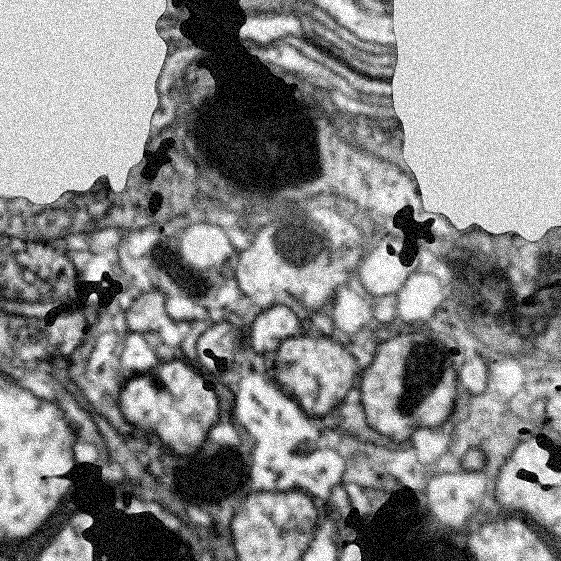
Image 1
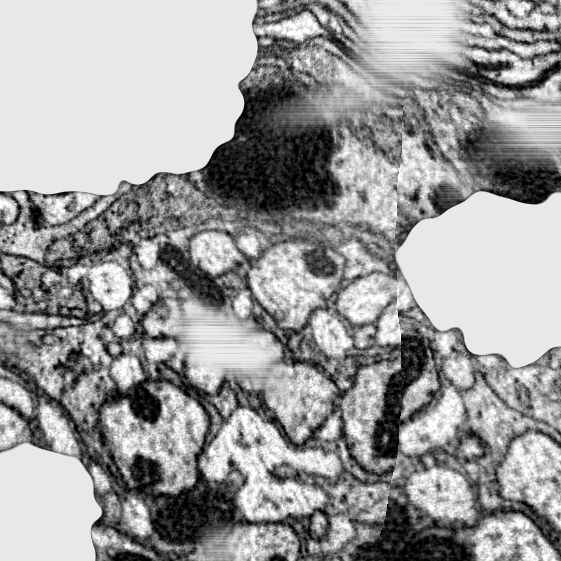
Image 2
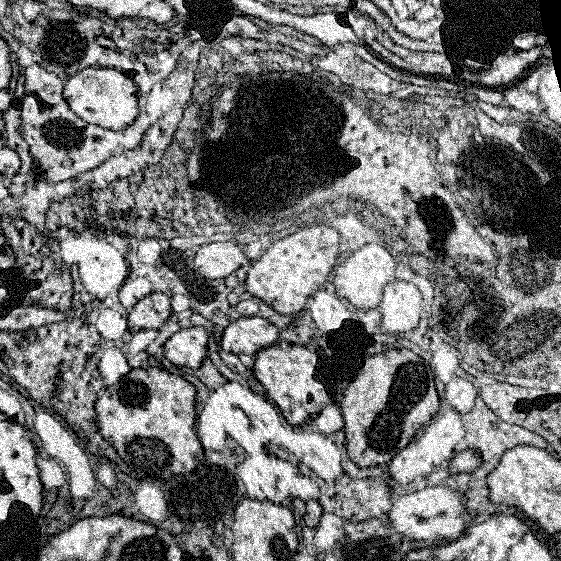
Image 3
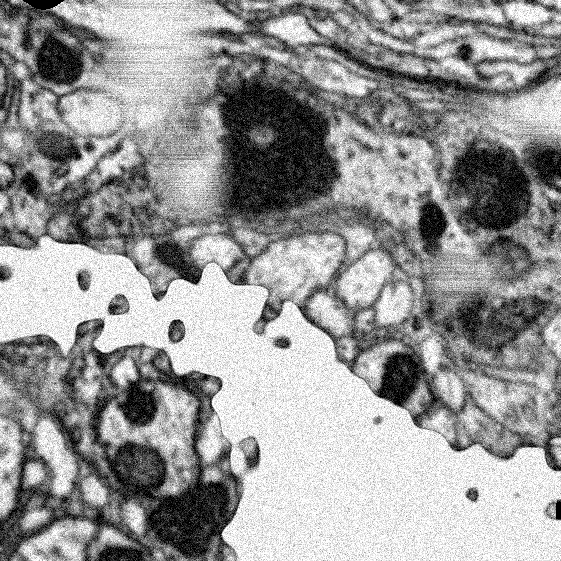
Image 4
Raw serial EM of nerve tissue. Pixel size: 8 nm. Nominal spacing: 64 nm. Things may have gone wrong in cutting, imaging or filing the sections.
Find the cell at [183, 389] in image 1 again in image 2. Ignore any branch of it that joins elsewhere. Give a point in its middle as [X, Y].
[156, 433]

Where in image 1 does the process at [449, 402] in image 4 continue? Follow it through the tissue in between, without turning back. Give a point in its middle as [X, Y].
[473, 376]

